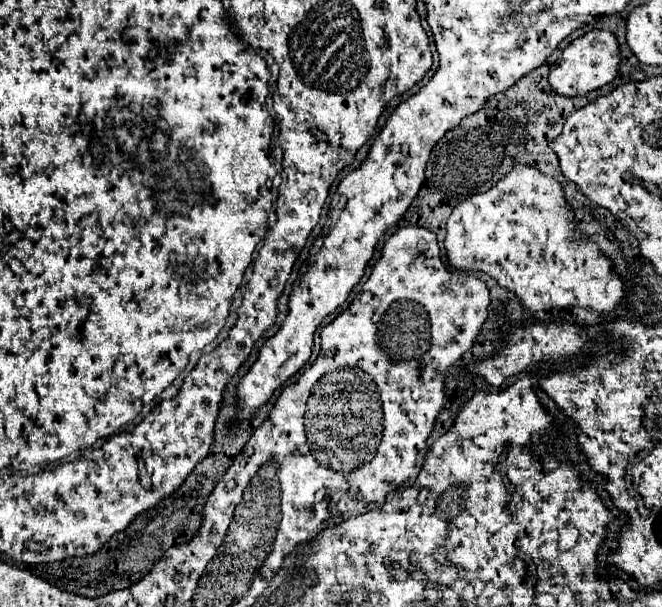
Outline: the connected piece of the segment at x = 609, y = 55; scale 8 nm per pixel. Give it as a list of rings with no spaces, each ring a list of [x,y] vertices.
[[[590,31],[576,41],[572,41],[560,55],[560,61],[550,69],[550,85],[556,93],[566,97],[586,95],[614,81],[620,65],[620,49],[614,33],[610,31]]]

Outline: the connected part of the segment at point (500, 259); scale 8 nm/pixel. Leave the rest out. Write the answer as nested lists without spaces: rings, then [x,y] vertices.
[[[514,167],[510,177],[504,177],[486,193],[474,195],[454,207],[448,219],[444,245],[454,269],[478,271],[494,277],[502,287],[516,293],[530,311],[540,311],[550,303],[550,309],[558,311],[568,307],[588,307],[608,313],[626,297],[626,283],[622,283],[614,273],[606,273],[612,271],[610,261],[602,257],[594,243],[586,243],[586,239],[582,241],[582,235],[574,231],[572,211],[562,199],[562,187],[556,179],[544,177],[536,167]]]

